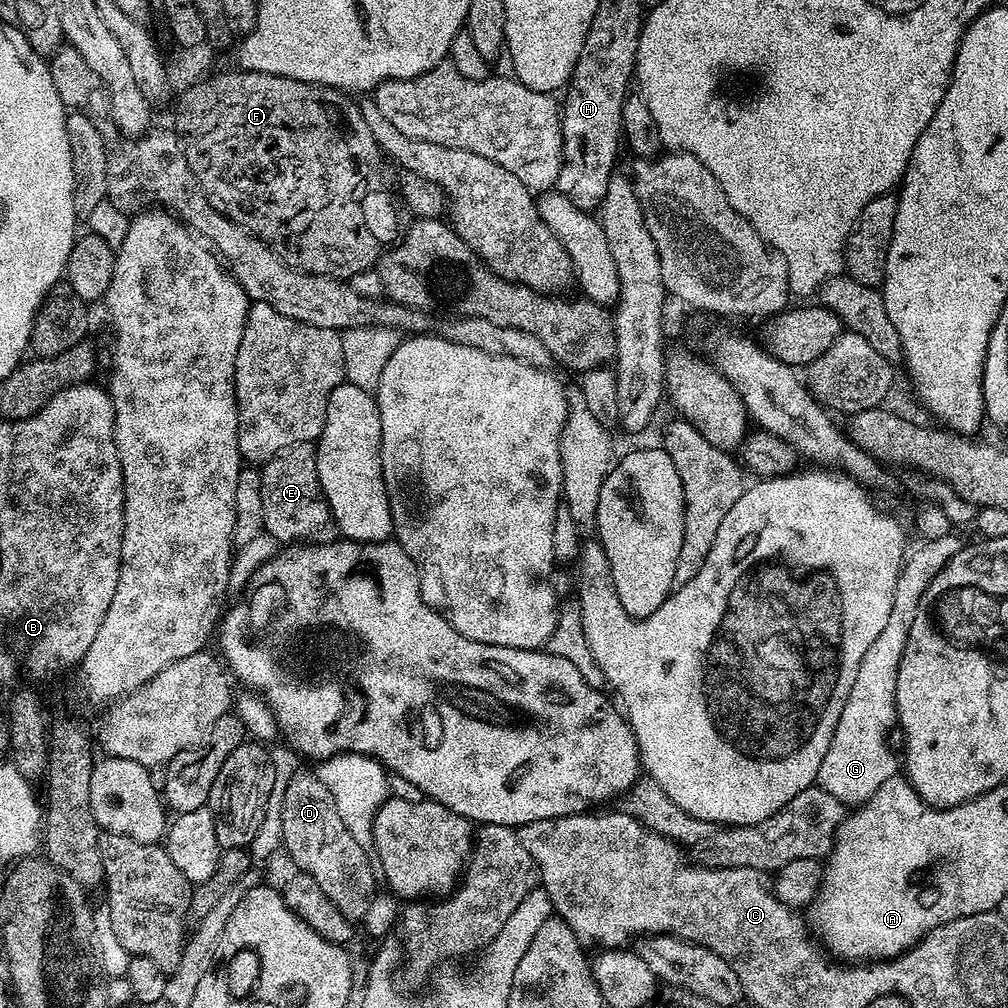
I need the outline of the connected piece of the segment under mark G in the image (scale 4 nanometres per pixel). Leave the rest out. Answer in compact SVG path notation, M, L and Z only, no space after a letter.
M949 534L947 536L934 536L925 539L924 544L920 544L916 549L907 553L905 562L900 567L898 574L898 586L894 586L894 606L890 610L890 618L886 618L886 626L882 634L878 634L878 639L870 645L870 650L862 654L862 662L858 666L858 674L854 678L854 686L846 689L848 697L842 706L842 714L838 718L838 726L834 730L834 738L830 738L830 750L826 750L826 758L822 758L822 766L818 770L816 779L819 787L825 788L830 794L843 801L846 806L859 806L865 800L869 800L886 782L890 775L888 769L888 716L890 720L890 682L895 682L898 678L898 668L902 662L902 656L906 650L906 640L910 634L910 628L914 622L914 616L918 614L918 606L922 602L922 594L934 582L934 578L958 554L958 550L963 548L965 537Z

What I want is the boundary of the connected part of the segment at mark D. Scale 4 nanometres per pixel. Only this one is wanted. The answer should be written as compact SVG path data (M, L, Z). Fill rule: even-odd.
M296 770L292 776L286 780L286 785L282 789L282 806L280 807L280 817L282 818L282 848L286 853L292 855L292 860L296 863L295 867L299 871L310 874L318 886L322 886L322 894L346 914L346 918L353 922L363 921L373 907L372 895L376 892L376 880L378 884L378 872L368 861L369 849L350 834L346 822L338 814L336 799L326 790L326 786L316 777L315 771L301 772Z

